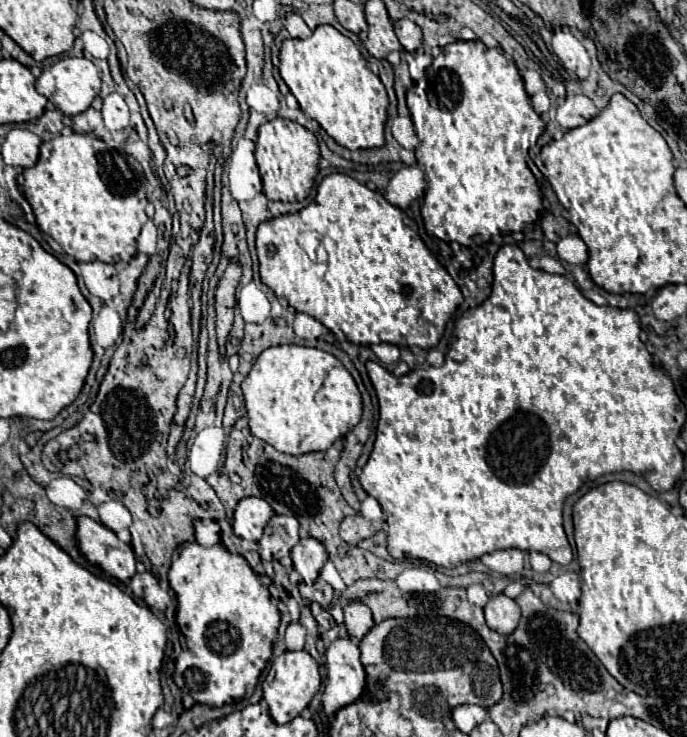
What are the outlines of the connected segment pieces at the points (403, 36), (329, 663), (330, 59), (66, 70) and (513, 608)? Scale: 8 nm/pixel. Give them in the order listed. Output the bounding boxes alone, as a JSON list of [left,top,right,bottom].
[[394,18,422,52],[322,638,366,716],[280,26,388,150],[36,58,100,116],[484,594,520,634]]

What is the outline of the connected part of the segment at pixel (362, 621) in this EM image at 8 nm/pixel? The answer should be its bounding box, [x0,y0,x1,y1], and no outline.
[344,602,374,640]

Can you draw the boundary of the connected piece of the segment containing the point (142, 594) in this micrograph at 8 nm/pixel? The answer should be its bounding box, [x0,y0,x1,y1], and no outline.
[128,572,170,610]

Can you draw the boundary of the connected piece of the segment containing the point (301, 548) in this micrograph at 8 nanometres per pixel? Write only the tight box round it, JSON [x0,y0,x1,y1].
[290,538,328,584]

